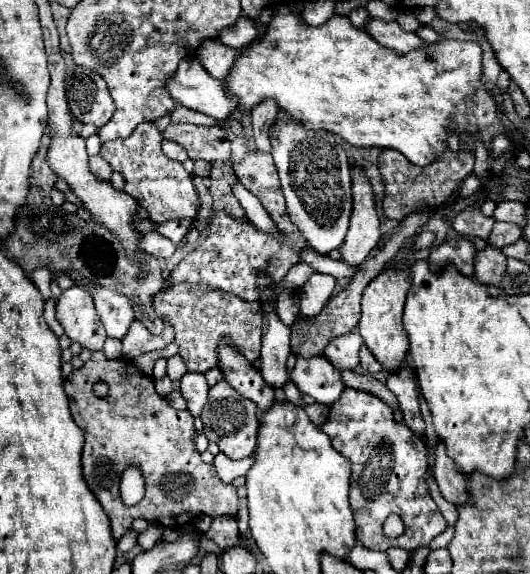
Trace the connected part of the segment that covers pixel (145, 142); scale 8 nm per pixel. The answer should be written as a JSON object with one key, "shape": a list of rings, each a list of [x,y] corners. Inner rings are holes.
{"shape":[[[141,123],[129,137],[103,143],[101,155],[115,171],[123,173],[125,191],[149,211],[149,217],[153,221],[165,223],[171,219],[197,215],[199,195],[193,185],[193,175],[185,171],[183,163],[165,157],[165,153],[161,151],[161,131],[155,127],[155,123]]]}

